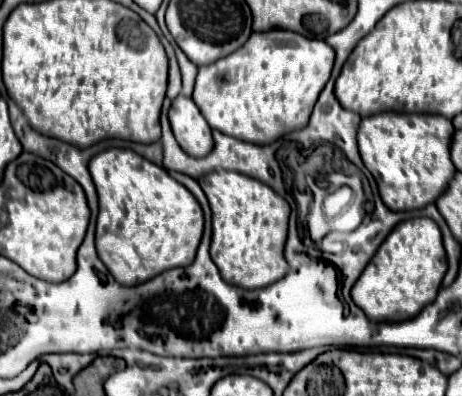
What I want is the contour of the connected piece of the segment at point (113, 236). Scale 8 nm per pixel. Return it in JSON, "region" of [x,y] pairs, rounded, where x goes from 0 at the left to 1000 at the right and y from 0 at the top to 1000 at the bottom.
{"region":[[[236,374],[197,399],[193,434],[214,490],[214,545],[206,581],[210,641],[258,717],[288,722],[327,707],[353,682],[409,672],[418,662],[439,591],[439,530],[431,510],[422,510],[418,490],[379,460],[361,429],[335,419],[279,374]]]}

